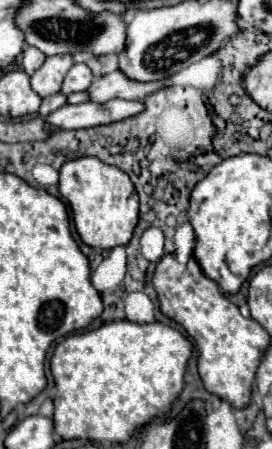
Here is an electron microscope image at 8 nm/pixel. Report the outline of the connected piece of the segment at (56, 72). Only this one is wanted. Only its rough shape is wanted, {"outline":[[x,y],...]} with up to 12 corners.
{"outline":[[72,55],[46,57],[32,75],[40,97],[60,93],[64,73],[74,65]]}

